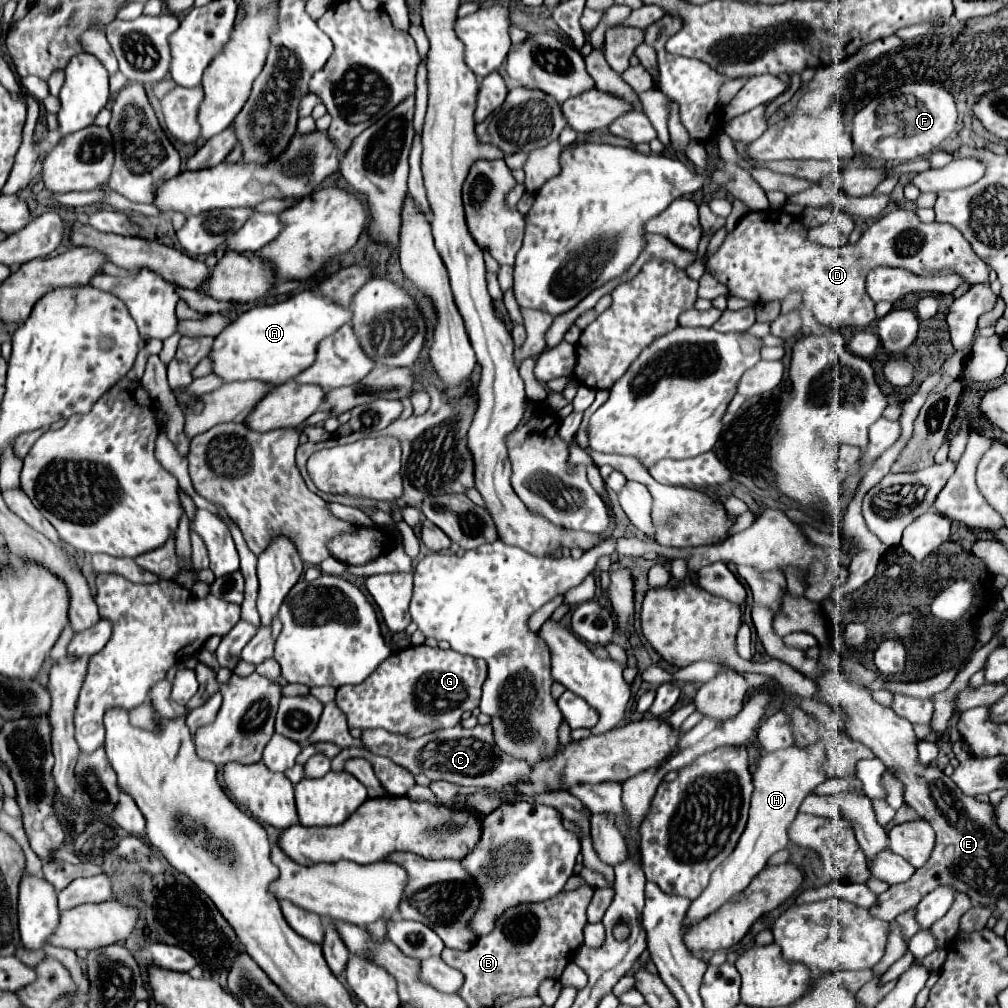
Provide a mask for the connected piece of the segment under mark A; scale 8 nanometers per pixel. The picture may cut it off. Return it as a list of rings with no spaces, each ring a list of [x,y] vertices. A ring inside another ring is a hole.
[[[303,291],[303,293],[289,297],[287,301],[275,303],[275,305],[251,307],[249,311],[241,313],[229,327],[225,327],[225,331],[221,331],[215,337],[215,343],[209,353],[209,359],[213,365],[211,373],[215,373],[225,383],[255,379],[261,383],[281,385],[281,383],[297,377],[305,367],[309,367],[313,363],[317,343],[321,339],[325,339],[325,335],[331,335],[333,331],[337,331],[337,327],[341,327],[341,323],[349,323],[349,309],[333,305],[331,299],[321,297],[317,291]]]

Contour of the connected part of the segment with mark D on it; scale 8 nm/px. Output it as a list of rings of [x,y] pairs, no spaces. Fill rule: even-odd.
[[[897,209],[893,213],[887,213],[879,221],[875,221],[859,239],[859,243],[839,249],[829,249],[817,243],[811,243],[805,239],[805,227],[795,217],[787,215],[785,211],[751,211],[745,217],[739,219],[737,227],[727,233],[725,241],[719,245],[719,249],[711,257],[703,257],[705,269],[723,285],[729,287],[731,295],[743,297],[751,303],[761,301],[783,301],[789,291],[797,289],[803,293],[803,299],[811,299],[811,311],[815,319],[829,327],[829,329],[841,329],[841,325],[869,325],[876,320],[875,303],[867,295],[866,277],[873,267],[905,267],[917,275],[935,275],[935,273],[957,273],[967,283],[985,283],[989,277],[991,267],[983,263],[983,259],[971,249],[967,239],[953,227],[945,223],[921,223],[915,211],[909,209]]]

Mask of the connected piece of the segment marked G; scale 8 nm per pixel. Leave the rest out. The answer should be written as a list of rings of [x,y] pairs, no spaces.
[[[415,645],[391,653],[363,683],[337,689],[337,705],[349,719],[349,727],[387,729],[411,739],[429,731],[447,729],[461,721],[463,711],[473,711],[481,701],[481,685],[487,679],[483,659],[451,649]]]

